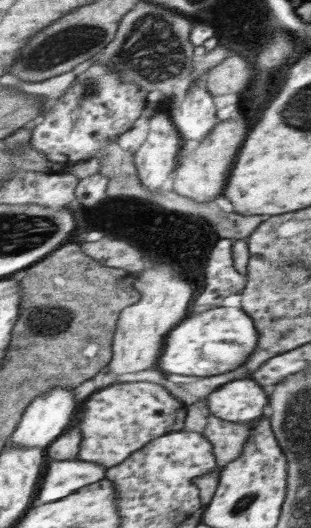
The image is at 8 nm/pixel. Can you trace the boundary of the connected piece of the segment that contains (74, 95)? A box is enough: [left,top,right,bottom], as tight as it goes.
[31,62,146,167]

